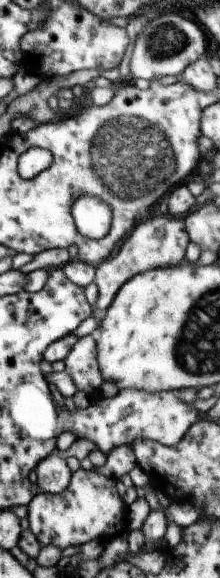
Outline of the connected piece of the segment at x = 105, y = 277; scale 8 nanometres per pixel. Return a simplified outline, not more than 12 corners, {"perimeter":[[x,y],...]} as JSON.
{"perimeter":[[183,218],[140,221],[96,269],[103,319],[120,287],[148,270],[180,266]]}

